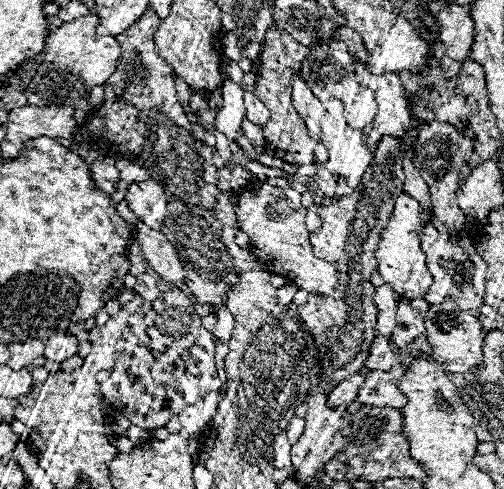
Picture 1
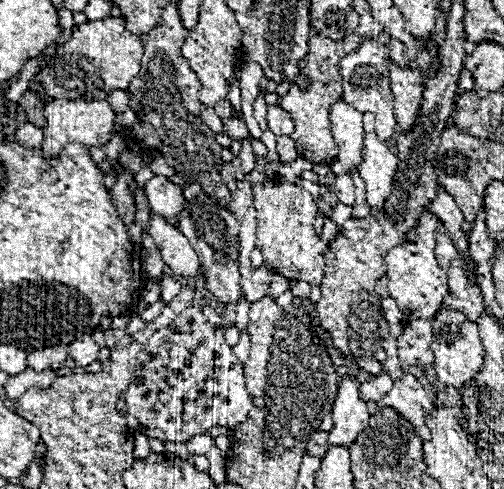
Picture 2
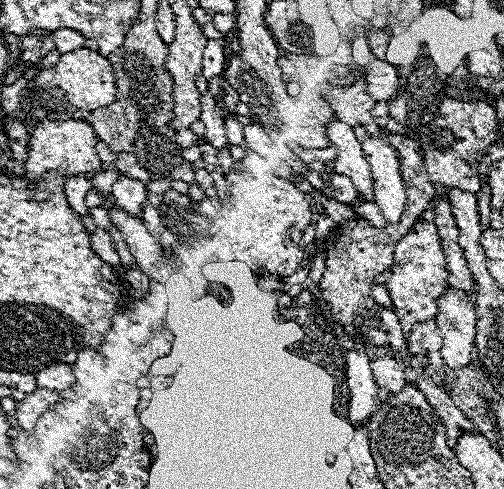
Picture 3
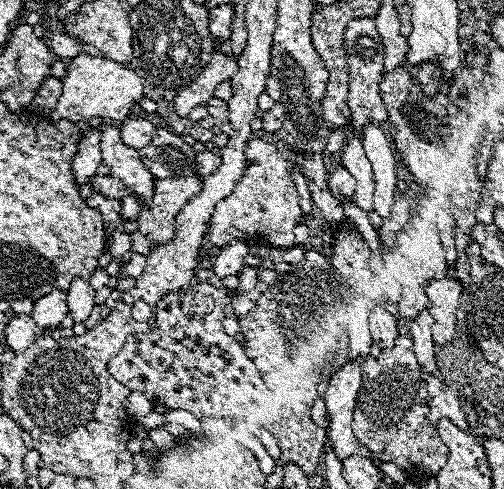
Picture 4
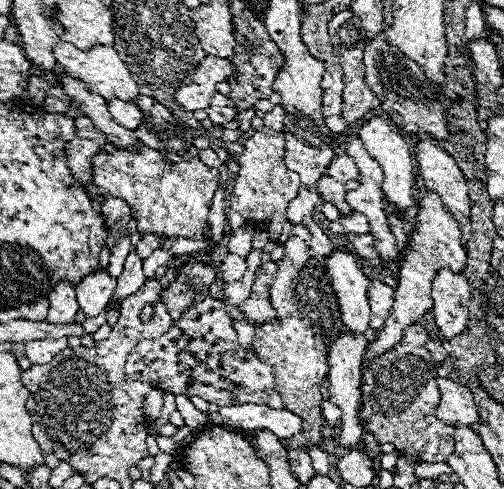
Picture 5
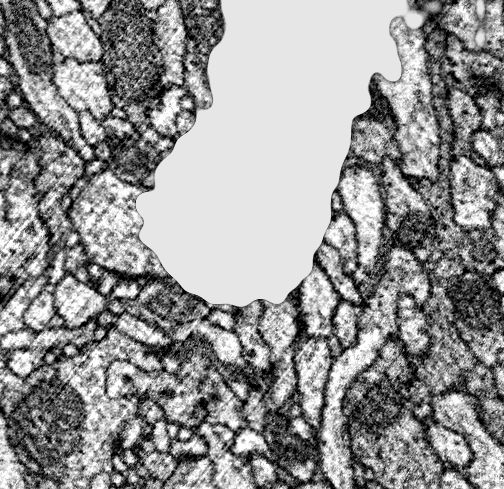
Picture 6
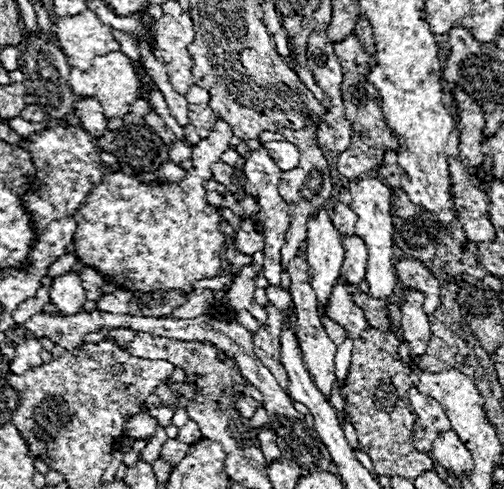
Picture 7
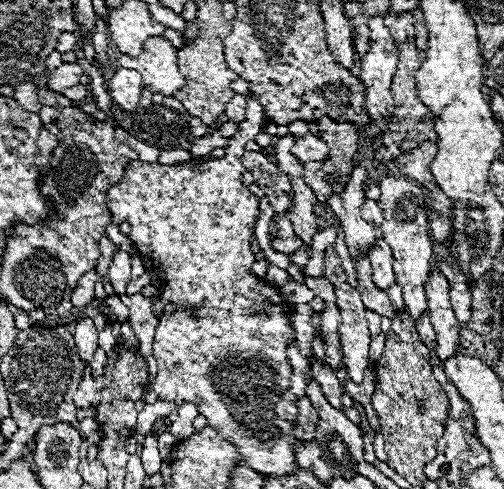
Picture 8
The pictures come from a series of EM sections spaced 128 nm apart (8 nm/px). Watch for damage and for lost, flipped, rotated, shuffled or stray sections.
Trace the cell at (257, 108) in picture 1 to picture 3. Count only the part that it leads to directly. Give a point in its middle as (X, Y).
(257, 140)

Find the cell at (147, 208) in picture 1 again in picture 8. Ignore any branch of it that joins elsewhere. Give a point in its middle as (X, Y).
(124, 88)

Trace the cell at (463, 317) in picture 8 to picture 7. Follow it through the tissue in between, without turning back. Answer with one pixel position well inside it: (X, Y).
(413, 273)

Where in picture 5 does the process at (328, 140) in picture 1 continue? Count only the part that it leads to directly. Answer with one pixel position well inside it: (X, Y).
(386, 146)

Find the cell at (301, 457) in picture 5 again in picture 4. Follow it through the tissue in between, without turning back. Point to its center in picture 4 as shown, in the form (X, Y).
(295, 478)

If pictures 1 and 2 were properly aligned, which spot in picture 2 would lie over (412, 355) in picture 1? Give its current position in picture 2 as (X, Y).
(422, 372)

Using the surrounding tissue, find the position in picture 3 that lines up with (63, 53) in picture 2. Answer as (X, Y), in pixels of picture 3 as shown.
(35, 86)

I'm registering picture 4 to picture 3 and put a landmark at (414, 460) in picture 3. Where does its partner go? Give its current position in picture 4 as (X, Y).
(391, 424)

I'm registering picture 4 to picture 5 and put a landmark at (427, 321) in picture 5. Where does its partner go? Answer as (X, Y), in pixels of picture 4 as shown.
(420, 327)

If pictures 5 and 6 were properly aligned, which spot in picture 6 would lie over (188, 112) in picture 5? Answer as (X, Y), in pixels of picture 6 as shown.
(154, 138)

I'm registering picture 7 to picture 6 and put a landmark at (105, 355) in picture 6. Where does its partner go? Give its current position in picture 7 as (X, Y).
(104, 354)

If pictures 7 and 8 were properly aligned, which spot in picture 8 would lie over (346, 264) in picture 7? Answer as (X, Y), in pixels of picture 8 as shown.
(377, 254)

